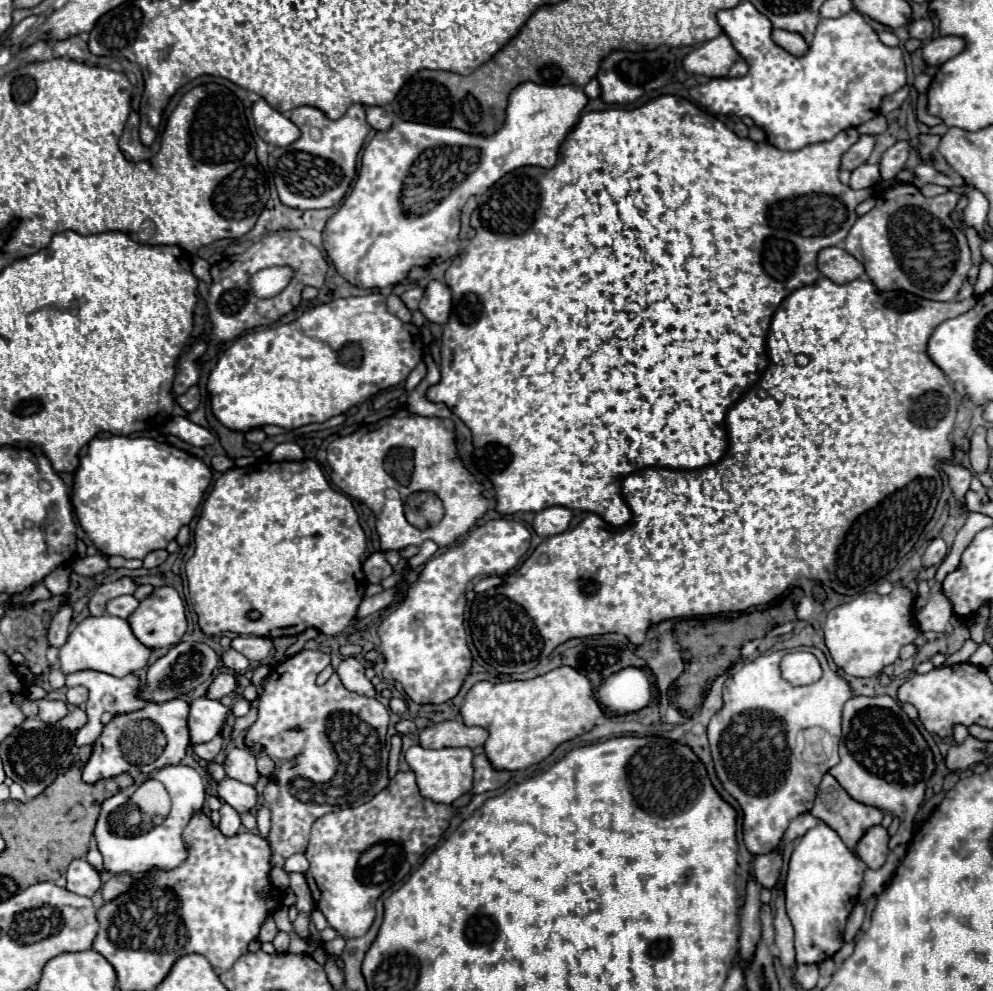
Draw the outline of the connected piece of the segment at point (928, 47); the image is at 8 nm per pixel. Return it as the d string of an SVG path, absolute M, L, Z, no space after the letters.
M941 36L941 38L933 38L931 42L927 42L921 48L921 52L923 52L923 60L927 66L941 66L949 58L957 56L963 48L965 48L965 42L961 38Z

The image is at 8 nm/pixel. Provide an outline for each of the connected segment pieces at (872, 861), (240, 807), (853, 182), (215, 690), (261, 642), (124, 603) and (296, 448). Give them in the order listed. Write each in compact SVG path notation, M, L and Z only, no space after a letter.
M873 826L867 830L867 834L861 838L861 842L857 844L857 856L873 870L881 868L887 860L887 842L889 842L889 834L883 826Z
M225 776L221 782L217 782L217 794L223 798L229 806L233 806L237 812L247 812L257 806L257 792L253 786L237 782L229 776Z
M861 164L857 166L853 172L851 172L851 180L849 180L849 186L855 188L855 190L861 190L861 188L869 188L873 184L879 182L879 166L877 164Z
M219 674L219 676L215 676L213 684L209 686L207 696L213 700L219 700L221 696L225 696L233 690L235 690L235 676L233 674Z
M237 636L231 642L231 648L241 652L249 660L265 660L273 652L273 642L271 638L261 638L261 636Z
M121 596L121 598L113 598L107 602L107 614L111 616L119 616L119 618L127 618L135 608L139 606L139 602L133 596Z
M282 442L277 444L273 449L273 453L269 456L273 462L279 460L303 460L304 452L296 442Z

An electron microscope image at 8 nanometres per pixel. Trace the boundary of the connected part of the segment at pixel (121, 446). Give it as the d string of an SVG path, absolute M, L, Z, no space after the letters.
M127 436L93 438L87 446L87 454L79 460L79 468L73 478L71 506L81 528L101 554L143 560L149 552L163 550L167 542L177 536L179 528L193 520L209 484L209 468L199 458L189 456L187 452L177 450L169 444L161 444L151 438Z

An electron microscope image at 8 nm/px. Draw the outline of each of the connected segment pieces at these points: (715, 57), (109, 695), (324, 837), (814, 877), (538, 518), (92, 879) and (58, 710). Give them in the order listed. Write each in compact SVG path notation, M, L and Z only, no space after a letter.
M719 34L717 38L691 50L683 58L683 68L685 72L691 72L691 74L703 74L703 76L717 78L717 76L727 76L729 68L737 60L741 60L741 56L733 48L731 40L725 34Z
M83 670L83 672L75 672L75 674L69 674L66 676L65 685L69 688L74 686L85 686L89 690L89 698L87 698L87 722L85 726L77 732L77 738L75 738L75 744L77 746L85 746L85 744L93 744L99 734L101 734L101 714L103 712L133 712L133 710L141 710L147 702L141 698L141 680L135 676L135 674L127 674L123 678L115 678L115 676L109 676L109 674L103 674L103 672L95 672L95 670Z
M411 770L397 772L397 776L389 782L389 786L381 790L367 804L321 816L313 824L309 846L305 852L311 864L305 876L315 906L325 914L329 926L335 928L343 938L365 936L375 920L375 902L381 896L381 892L401 882L411 872L411 868L421 860L421 856L427 854L427 850L441 840L443 832L449 826L451 816L453 816L453 808L449 804L437 804L419 794L419 788L415 784L415 774Z
M825 822L811 828L795 846L785 878L787 914L795 928L797 964L819 964L831 958L843 944L845 922L855 906L863 866Z
M549 506L541 512L535 514L535 520L533 520L533 528L539 536L543 538L549 538L553 534L561 534L567 530L569 522L573 518L573 512L569 508L563 508L563 506Z
M85 858L73 860L69 864L65 878L67 878L67 888L79 896L91 898L101 888L99 872Z
M46 698L37 701L39 708L39 718L47 724L55 724L61 718L67 716L67 704L61 700L48 700Z

